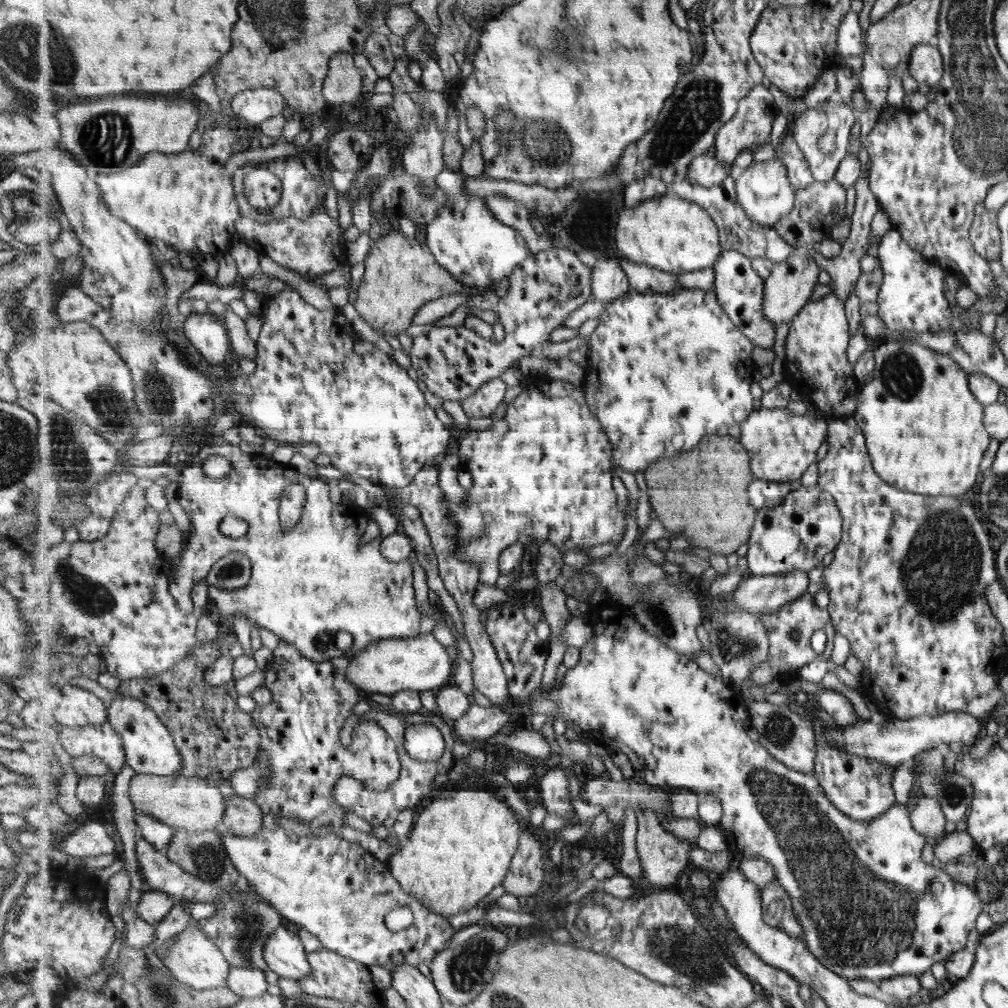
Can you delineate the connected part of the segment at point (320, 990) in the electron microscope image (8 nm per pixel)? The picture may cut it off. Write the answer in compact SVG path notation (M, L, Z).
M319 948L315 952L308 954L311 963L311 974L303 980L299 980L299 986L305 995L323 996L323 998L335 998L343 1000L347 1004L371 1004L385 1002L385 992L394 983L394 972L384 966L367 966L356 960L340 956L337 952Z

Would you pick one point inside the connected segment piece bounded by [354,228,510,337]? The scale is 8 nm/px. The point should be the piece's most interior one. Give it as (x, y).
(402, 275)

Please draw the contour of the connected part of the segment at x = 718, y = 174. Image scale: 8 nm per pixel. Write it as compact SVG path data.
M711 151L693 159L690 171L687 173L689 173L691 183L697 183L708 190L713 190L720 187L721 182L731 176L731 172L733 172L731 163L725 163Z

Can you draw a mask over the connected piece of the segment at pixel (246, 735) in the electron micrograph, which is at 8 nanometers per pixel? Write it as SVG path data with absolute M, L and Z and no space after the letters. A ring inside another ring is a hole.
M194 657L179 662L175 667L151 678L127 680L120 683L119 692L145 701L167 725L174 736L179 753L183 755L183 770L174 776L205 778L211 783L230 780L233 772L255 764L262 743L262 733L255 724L252 713L245 713L237 706L237 678L222 686L209 686L201 678L205 672L191 668ZM187 666L191 668L187 678ZM205 690L205 702L203 702Z

